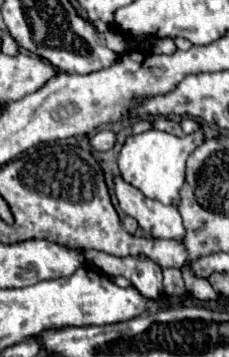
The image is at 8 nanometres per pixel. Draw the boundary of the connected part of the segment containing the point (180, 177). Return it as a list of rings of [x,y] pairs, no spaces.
[[[148,130],[138,136],[128,136],[120,156],[118,156],[118,168],[126,182],[136,186],[144,196],[154,198],[162,204],[180,204],[180,188],[184,184],[184,172],[186,172],[186,158],[190,152],[204,140],[204,132],[196,130],[192,134],[186,134],[184,138],[178,138],[168,132],[160,130]]]

